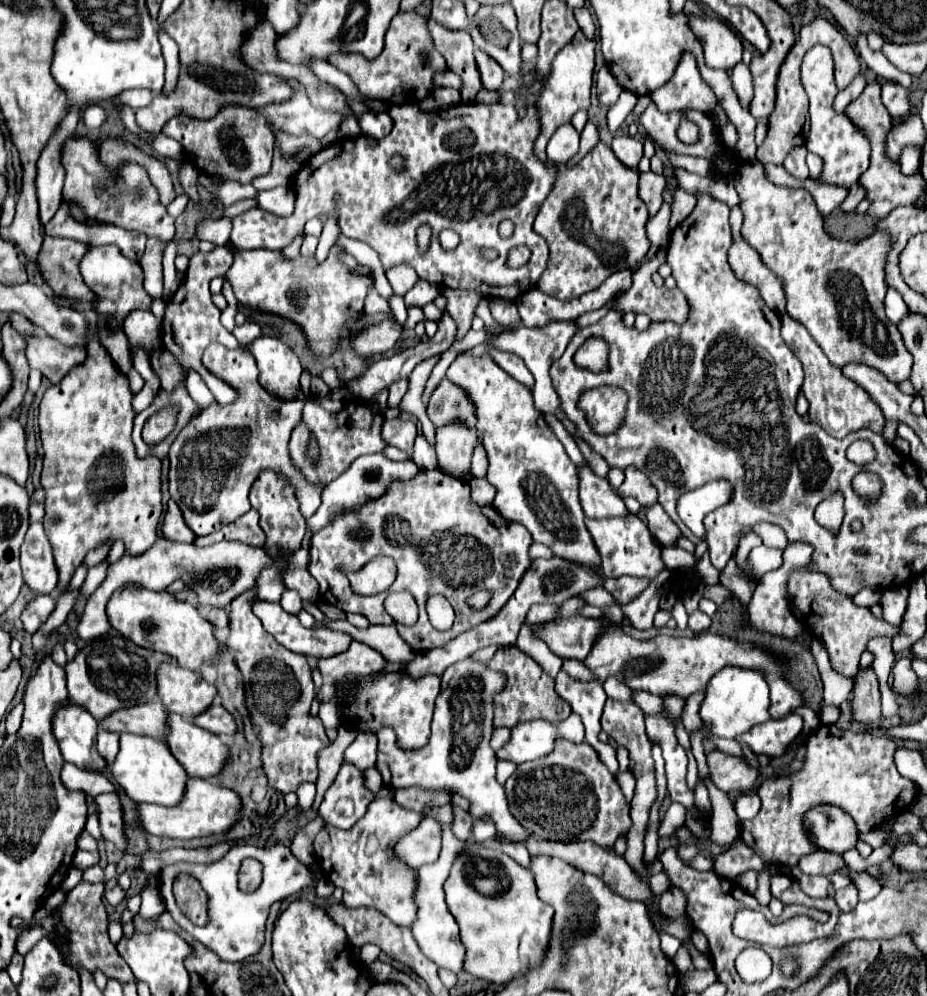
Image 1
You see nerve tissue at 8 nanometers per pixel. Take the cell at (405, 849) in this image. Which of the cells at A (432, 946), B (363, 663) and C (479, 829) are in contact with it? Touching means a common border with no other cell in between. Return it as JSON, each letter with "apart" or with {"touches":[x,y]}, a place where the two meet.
{"A":{"touches":[440,849]},"B":"apart","C":"apart"}

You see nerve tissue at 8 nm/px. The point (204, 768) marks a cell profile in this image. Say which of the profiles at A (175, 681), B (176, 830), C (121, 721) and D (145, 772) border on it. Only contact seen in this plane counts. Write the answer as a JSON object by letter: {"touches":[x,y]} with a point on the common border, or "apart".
{"A":{"touches":[180,715]},"B":{"touches":[201,778]},"C":{"touches":[166,725]},"D":{"touches":[175,759]}}

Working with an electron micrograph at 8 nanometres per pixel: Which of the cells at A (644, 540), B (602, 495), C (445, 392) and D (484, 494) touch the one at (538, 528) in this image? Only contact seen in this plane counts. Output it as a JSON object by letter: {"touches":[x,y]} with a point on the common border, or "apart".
{"A":{"touches":[593,542]},"B":{"touches":[578,493]},"C":{"touches":[468,397]},"D":{"touches":[494,487]}}

